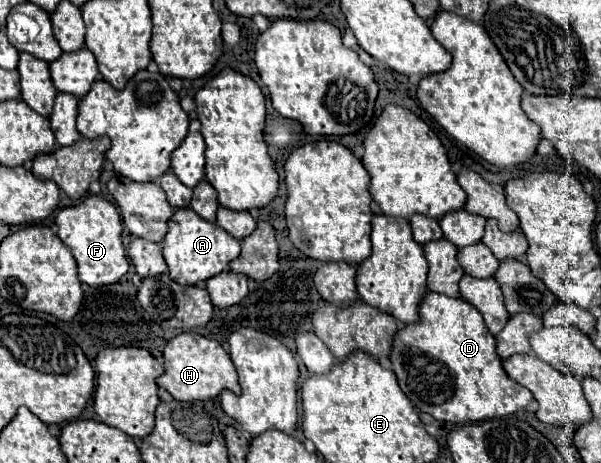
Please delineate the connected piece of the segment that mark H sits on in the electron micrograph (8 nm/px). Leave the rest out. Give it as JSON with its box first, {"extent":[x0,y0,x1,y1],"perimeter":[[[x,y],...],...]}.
{"extent":[156,332,240,402],"perimeter":[[[182,332],[166,344],[164,374],[156,378],[156,384],[166,388],[172,394],[172,398],[182,400],[182,402],[208,400],[208,398],[214,398],[218,392],[222,392],[224,388],[232,392],[240,392],[236,368],[228,352],[216,340],[210,340],[192,332]]]}

